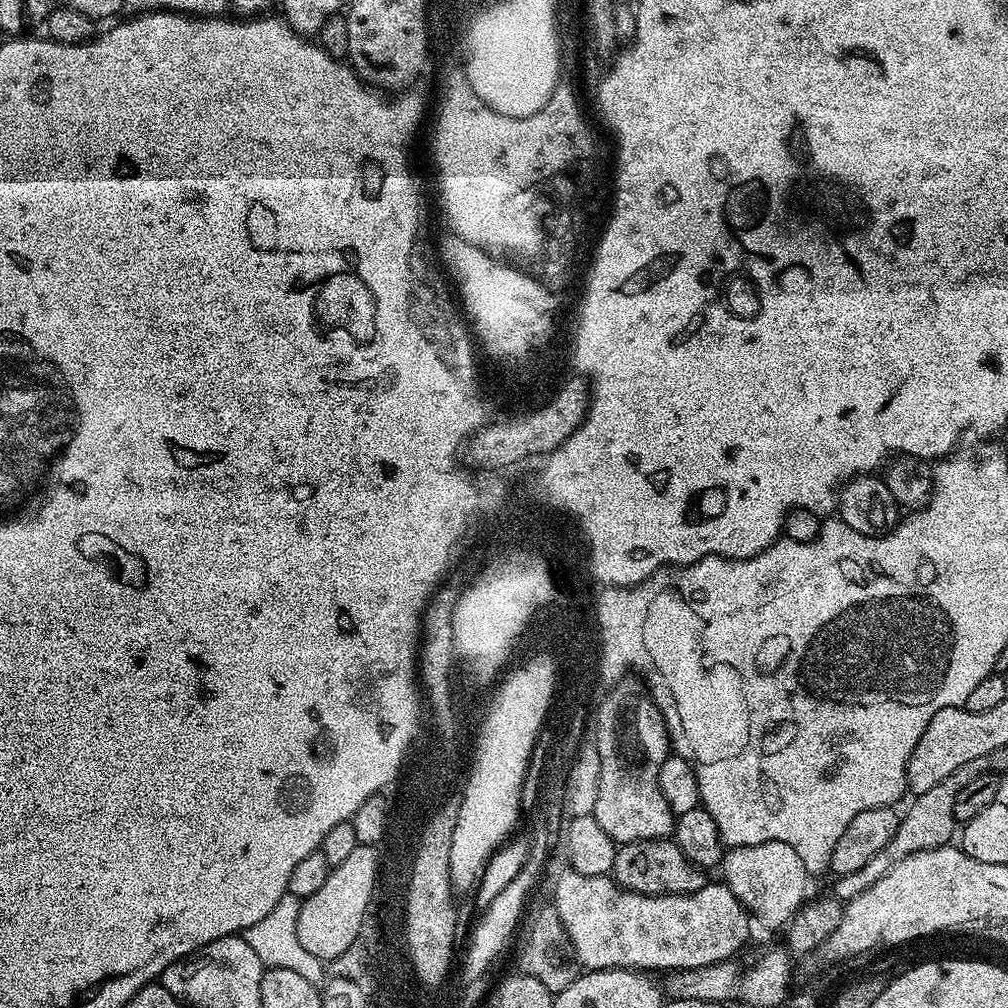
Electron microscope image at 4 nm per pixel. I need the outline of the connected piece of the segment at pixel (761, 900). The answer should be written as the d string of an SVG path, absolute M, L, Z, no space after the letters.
M762 842L758 846L728 848L722 861L723 868L723 883L744 905L751 919L755 923L757 920L764 928L783 929L792 921L792 915L805 904L809 895L810 874L806 866L802 866L802 858L798 858L794 846L786 846L786 842Z

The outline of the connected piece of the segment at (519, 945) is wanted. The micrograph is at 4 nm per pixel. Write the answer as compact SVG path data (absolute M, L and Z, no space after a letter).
M529 903L523 911L523 917L519 922L518 931L514 936L514 948L516 946L515 967L527 974L530 978L538 978L546 990L558 993L566 990L570 982L574 982L582 969L576 960L576 951L558 918L558 910L555 904Z

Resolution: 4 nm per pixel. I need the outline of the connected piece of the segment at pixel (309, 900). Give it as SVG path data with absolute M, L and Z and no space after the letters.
M370 844L359 845L346 860L329 871L322 890L303 897L297 920L298 942L307 953L323 962L332 961L346 951L353 941L353 933L361 925L361 915L371 902L381 875L381 853Z

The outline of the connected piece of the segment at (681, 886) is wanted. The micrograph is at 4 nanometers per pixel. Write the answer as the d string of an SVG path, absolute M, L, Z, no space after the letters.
M675 839L639 840L630 844L619 845L616 849L611 877L628 892L637 892L647 896L673 896L674 894L694 894L710 882L705 869L691 864L676 845Z

